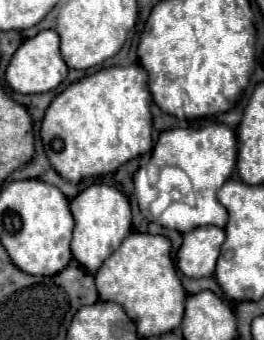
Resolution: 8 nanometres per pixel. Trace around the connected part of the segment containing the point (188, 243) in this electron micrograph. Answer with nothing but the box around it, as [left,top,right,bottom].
[177,226,225,278]

